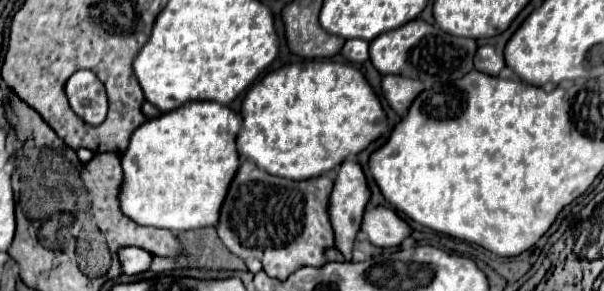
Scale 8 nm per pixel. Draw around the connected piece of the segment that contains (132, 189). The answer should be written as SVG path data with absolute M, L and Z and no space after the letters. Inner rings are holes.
M188 102L172 112L142 124L130 140L128 150L122 154L124 184L120 192L122 212L142 226L168 228L174 232L214 226L220 218L220 202L228 194L228 186L240 168L236 150L236 134L240 132L240 116L218 102Z

